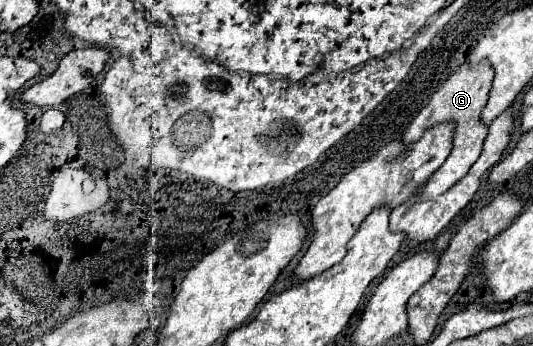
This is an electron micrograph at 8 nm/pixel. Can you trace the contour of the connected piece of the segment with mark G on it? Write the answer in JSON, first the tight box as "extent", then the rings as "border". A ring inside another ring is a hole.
{"extent":[402,62,494,200],"border":[[[482,62],[478,66],[468,66],[464,64],[462,68],[458,68],[448,80],[446,84],[432,96],[432,100],[428,102],[428,106],[424,106],[418,116],[410,122],[410,126],[406,128],[402,142],[404,144],[412,144],[418,142],[422,138],[422,134],[442,122],[452,122],[454,128],[454,146],[450,156],[446,158],[446,162],[440,166],[440,170],[436,174],[430,176],[430,180],[426,182],[424,190],[418,194],[420,200],[432,200],[438,194],[444,194],[450,186],[454,186],[460,178],[464,178],[470,170],[470,166],[478,160],[480,152],[482,152],[482,142],[488,134],[488,128],[480,124],[480,112],[484,108],[484,104],[488,102],[488,92],[492,86],[492,78],[494,78],[494,70],[490,68],[490,64]]]}

